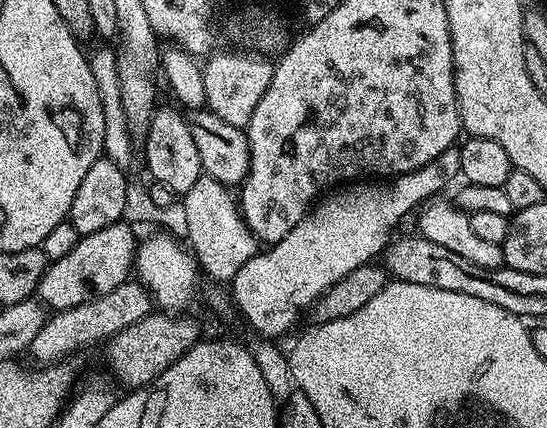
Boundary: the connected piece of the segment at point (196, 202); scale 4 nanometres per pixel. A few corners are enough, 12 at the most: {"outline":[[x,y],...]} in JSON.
{"outline":[[202,174],[181,200],[204,273],[232,281],[259,252],[228,187]]}

